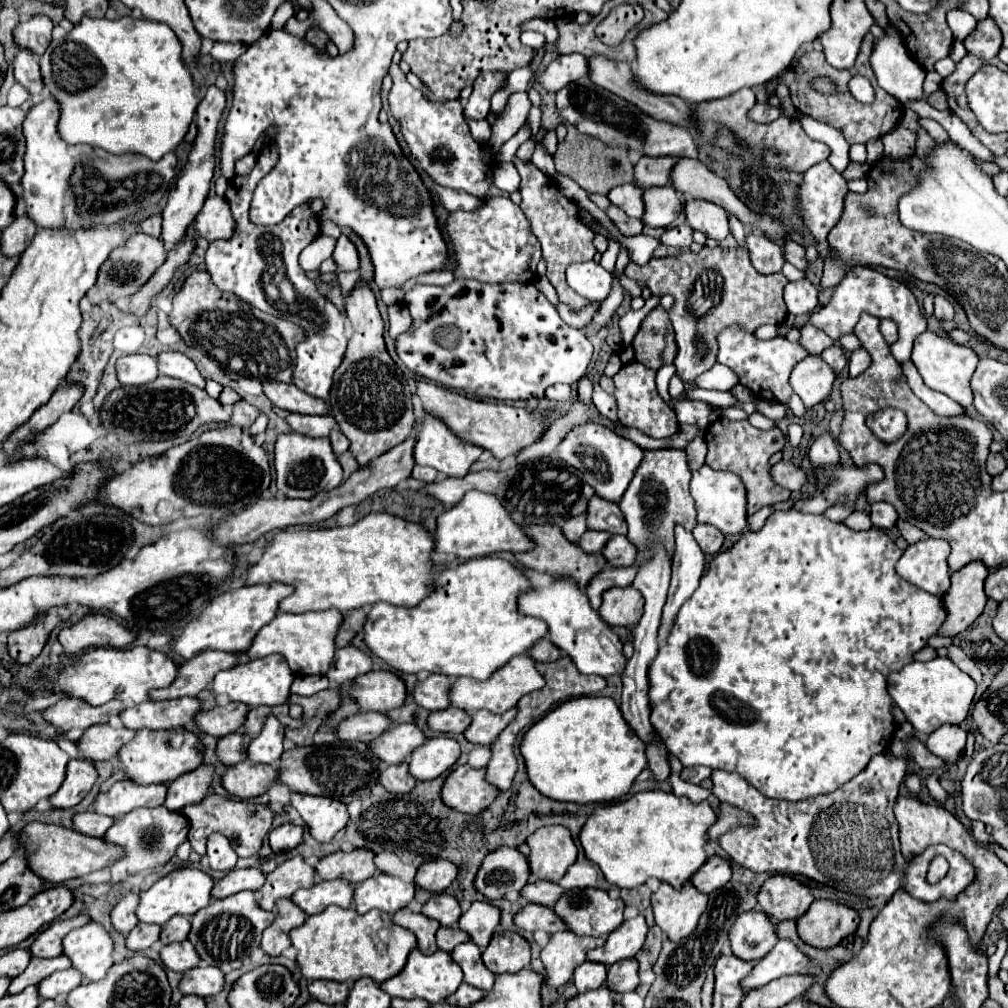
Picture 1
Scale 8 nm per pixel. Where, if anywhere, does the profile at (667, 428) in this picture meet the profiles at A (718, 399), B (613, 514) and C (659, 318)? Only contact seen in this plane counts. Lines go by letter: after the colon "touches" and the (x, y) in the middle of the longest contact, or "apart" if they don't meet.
A: apart
B: apart
C: touches (645, 365)

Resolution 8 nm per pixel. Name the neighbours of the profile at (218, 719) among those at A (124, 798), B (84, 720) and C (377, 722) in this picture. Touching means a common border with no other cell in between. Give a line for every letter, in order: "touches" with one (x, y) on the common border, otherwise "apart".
A: apart
B: apart
C: apart

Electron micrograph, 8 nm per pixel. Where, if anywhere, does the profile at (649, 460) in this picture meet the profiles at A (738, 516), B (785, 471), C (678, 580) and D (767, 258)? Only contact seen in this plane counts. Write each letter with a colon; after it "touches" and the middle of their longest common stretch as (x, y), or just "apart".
A: touches (692, 497)
B: apart
C: touches (674, 537)
D: apart

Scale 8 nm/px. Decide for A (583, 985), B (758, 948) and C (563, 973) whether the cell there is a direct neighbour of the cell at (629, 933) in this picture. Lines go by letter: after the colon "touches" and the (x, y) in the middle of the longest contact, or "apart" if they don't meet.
A: touches (597, 962)
B: apart
C: touches (595, 948)

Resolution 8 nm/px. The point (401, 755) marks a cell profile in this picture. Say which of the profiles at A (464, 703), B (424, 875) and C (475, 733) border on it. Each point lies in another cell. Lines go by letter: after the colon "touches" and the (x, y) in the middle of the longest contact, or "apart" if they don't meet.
A: apart
B: apart
C: apart

